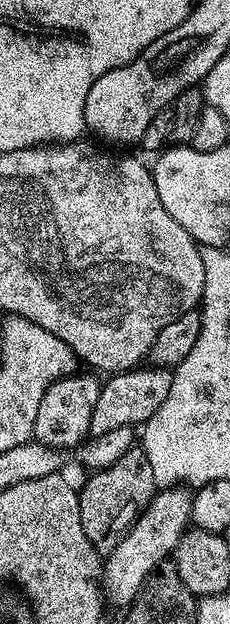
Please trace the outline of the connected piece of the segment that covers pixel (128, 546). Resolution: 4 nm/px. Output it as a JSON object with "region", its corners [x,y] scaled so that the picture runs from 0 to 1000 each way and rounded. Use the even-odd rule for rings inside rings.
{"region":[[[800,777],[687,784],[683,793],[639,808],[526,870],[452,896],[448,952],[478,973],[552,974],[570,970],[665,915],[770,880],[778,865],[830,843],[835,806],[835,790]]]}

